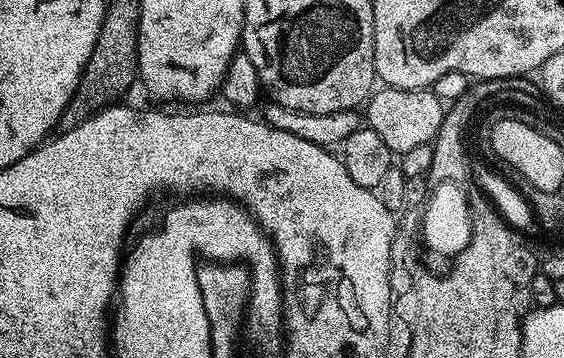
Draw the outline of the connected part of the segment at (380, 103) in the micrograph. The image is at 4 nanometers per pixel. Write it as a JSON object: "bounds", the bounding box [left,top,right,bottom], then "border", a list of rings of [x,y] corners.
{"bounds":[363,85,446,157],"border":[[[381,85],[370,94],[364,104],[363,119],[372,131],[379,133],[387,149],[391,149],[394,156],[400,157],[419,145],[434,142],[446,110],[446,104],[439,97],[435,97],[432,90],[416,91]]]}

